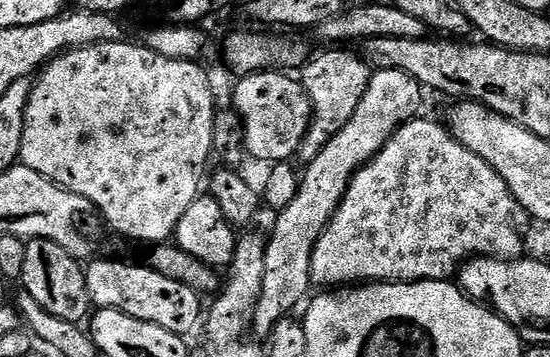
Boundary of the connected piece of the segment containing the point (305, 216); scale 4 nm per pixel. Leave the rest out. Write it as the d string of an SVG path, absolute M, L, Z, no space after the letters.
M397 69L375 71L365 97L361 97L361 105L357 105L357 113L349 117L349 125L345 125L337 137L330 139L321 153L317 153L317 157L309 160L304 166L307 168L302 168L297 197L293 197L292 203L274 216L275 228L267 239L265 285L261 285L261 297L255 310L253 331L256 336L270 336L271 330L288 318L299 302L302 304L308 298L307 290L312 290L313 287L313 251L323 230L331 224L331 218L337 213L349 189L351 178L366 163L370 163L377 153L381 153L381 149L399 127L420 114L419 106L423 103L423 95L424 87L409 73Z

